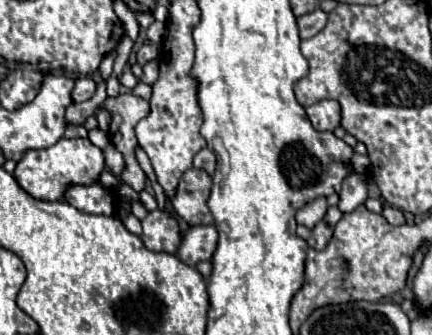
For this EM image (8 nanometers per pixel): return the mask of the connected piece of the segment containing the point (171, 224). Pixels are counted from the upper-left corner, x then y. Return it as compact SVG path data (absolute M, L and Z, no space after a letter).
M151 211L143 219L143 233L141 239L147 249L151 251L165 251L175 253L179 245L179 225L171 219L165 211Z

